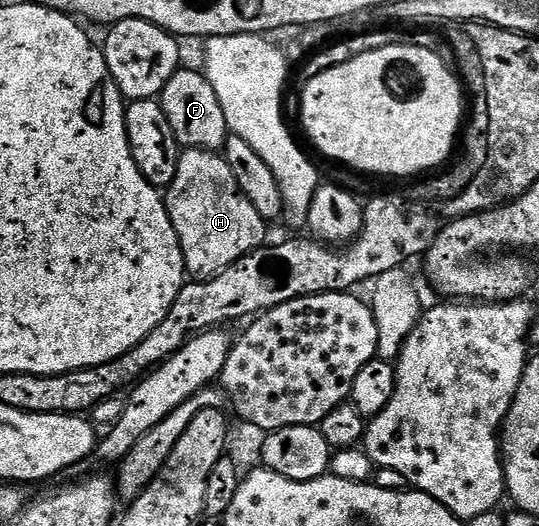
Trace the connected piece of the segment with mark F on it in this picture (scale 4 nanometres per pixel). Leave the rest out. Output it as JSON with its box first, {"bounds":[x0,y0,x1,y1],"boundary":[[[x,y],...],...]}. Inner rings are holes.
{"bounds":[160,67,229,150],"boundary":[[[188,67],[177,70],[175,75],[163,87],[160,98],[163,111],[167,115],[167,123],[171,123],[171,131],[175,131],[175,139],[185,149],[220,150],[229,140],[229,124],[227,115],[223,115],[223,107],[219,103],[219,95],[211,85],[204,72]]]}

